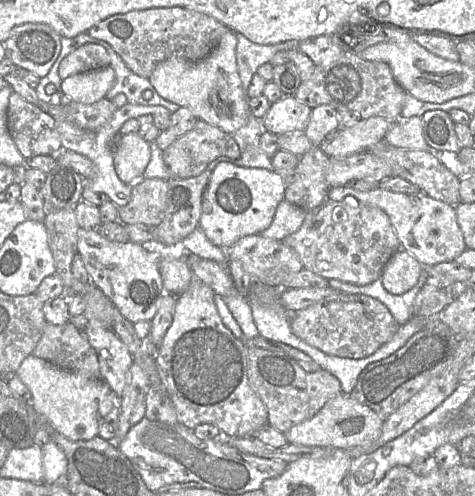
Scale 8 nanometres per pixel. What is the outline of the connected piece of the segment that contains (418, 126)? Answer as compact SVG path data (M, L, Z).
M412 116L394 122L384 139L395 147L430 152L442 163L449 159L449 156L433 150L427 144L424 139L422 117L420 116Z

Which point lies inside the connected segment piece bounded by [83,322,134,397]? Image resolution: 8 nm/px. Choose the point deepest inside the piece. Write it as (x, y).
(115, 360)

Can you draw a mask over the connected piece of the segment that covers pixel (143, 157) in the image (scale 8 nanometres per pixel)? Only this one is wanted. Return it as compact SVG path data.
M137 132L118 137L115 141L114 167L119 179L131 187L141 182L150 156L150 143Z

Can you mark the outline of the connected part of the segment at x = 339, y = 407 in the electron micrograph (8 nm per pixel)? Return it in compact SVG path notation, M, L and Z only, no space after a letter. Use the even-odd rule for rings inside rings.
M342 393L329 400L313 417L291 427L283 434L292 445L349 449L376 443L384 422L370 407Z

